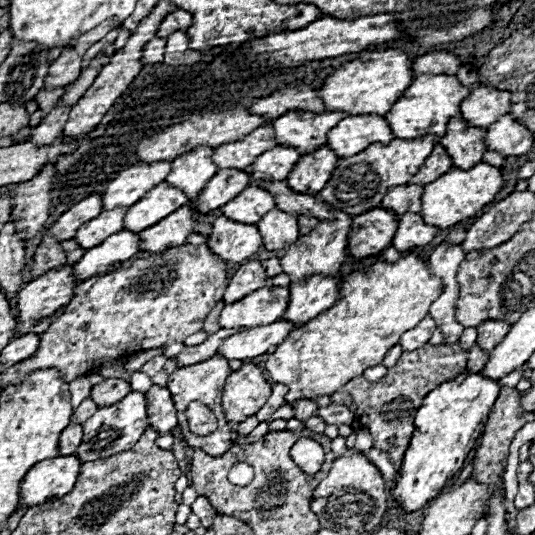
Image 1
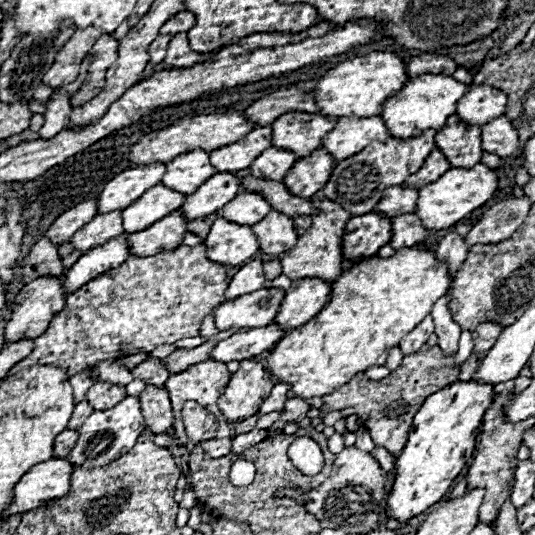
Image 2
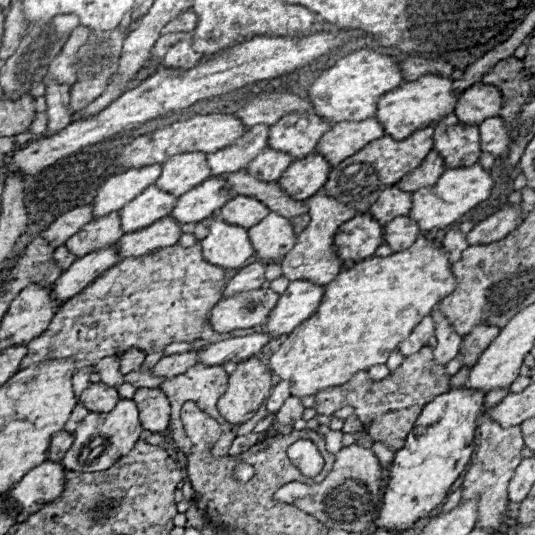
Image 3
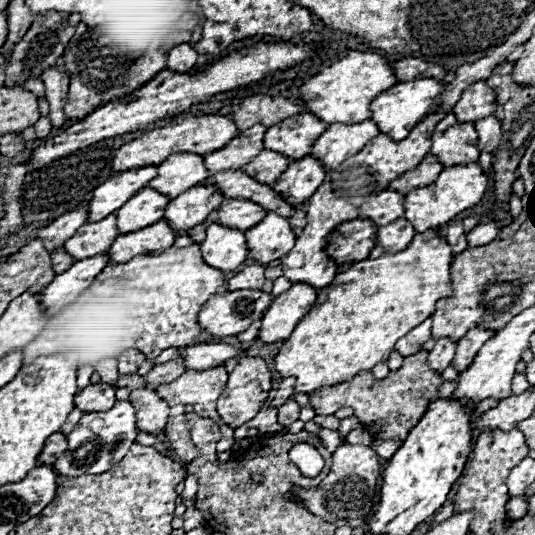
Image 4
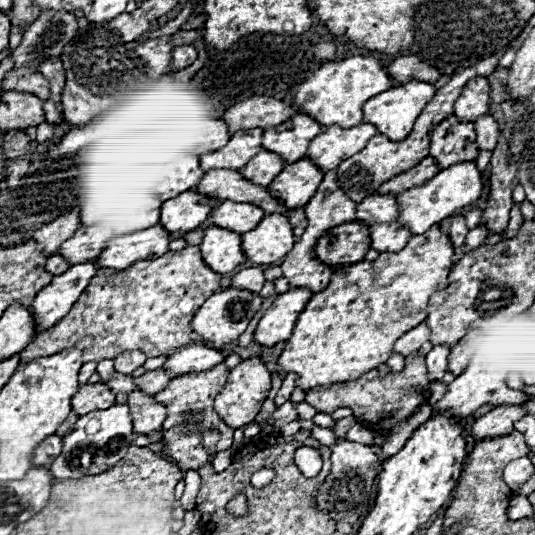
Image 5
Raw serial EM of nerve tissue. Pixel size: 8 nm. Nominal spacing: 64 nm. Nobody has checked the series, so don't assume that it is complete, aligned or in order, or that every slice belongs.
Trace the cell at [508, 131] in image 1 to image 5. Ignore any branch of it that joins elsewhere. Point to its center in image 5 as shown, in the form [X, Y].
[487, 129]

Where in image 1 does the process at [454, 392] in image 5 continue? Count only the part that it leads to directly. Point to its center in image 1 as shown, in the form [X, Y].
[517, 348]

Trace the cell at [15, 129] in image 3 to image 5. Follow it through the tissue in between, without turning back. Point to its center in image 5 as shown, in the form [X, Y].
[17, 110]

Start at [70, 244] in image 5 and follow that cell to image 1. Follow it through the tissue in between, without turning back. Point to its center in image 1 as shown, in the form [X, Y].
[93, 232]

